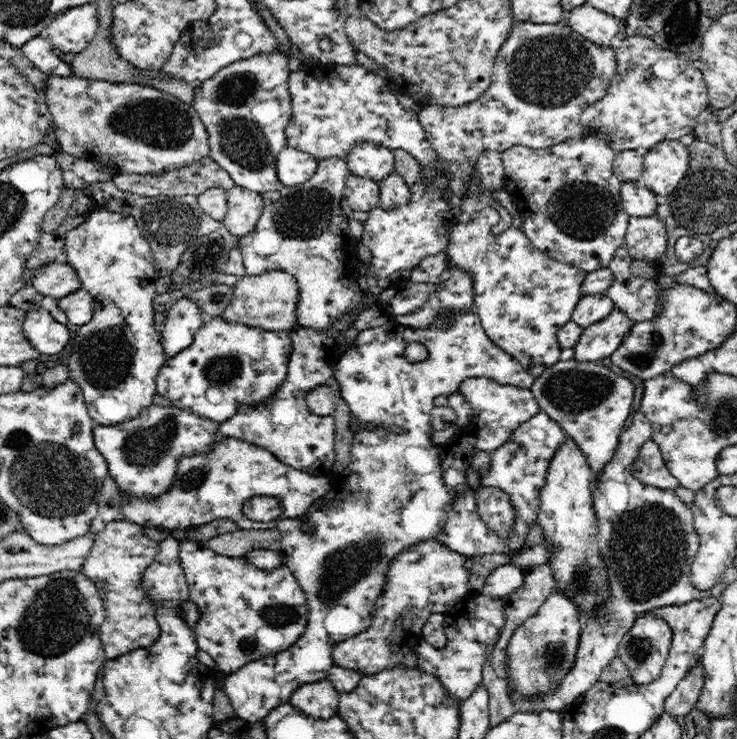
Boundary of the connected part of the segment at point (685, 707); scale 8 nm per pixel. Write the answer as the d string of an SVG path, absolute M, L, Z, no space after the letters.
M701 659L679 682L668 696L664 712L672 717L685 717L694 708L703 687L703 664Z

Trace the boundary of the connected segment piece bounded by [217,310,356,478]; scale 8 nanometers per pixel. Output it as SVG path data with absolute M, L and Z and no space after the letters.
M351 310L340 315L328 327L296 327L290 330L292 352L290 361L287 364L287 377L282 386L278 388L274 396L266 402L260 404L258 408L249 408L249 406L240 406L240 409L230 420L219 424L218 435L232 435L236 439L243 439L245 442L260 446L260 448L268 450L276 456L284 465L290 466L292 469L301 473L310 474L316 478L327 477L332 472L336 463L336 421L332 416L317 417L312 414L308 408L307 394L312 389L320 385L326 385L327 380L333 376L333 365L336 358L339 358L340 348L338 347L338 338L354 324L356 320L355 314L351 314Z

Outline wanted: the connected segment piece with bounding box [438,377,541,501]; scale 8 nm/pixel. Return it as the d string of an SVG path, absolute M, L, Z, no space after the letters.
M466 378L461 383L459 390L461 396L464 396L465 400L469 402L473 414L465 426L458 427L456 434L448 443L438 445L441 475L452 501L462 499L470 488L466 472L471 467L475 455L494 453L504 445L504 442L510 440L514 430L541 411L539 401L530 389L502 385L490 378Z

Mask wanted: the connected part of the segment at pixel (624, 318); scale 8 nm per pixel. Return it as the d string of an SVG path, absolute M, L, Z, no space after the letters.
M614 309L604 320L587 326L574 348L573 359L600 361L622 345L635 321L622 310Z

